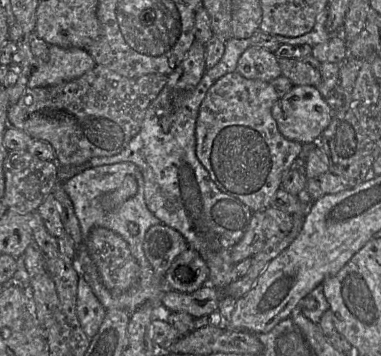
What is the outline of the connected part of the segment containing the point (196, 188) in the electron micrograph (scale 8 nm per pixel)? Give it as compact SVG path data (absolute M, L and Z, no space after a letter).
M230 38L220 61L206 69L193 89L172 91L166 85L148 107L140 131L119 154L96 157L81 166L59 166L58 181L65 183L90 167L121 162L136 164L144 179L148 209L163 224L181 233L187 245L200 254L209 269L208 284L219 291L237 279L231 249L243 237L254 212L237 198L222 192L199 161L196 122L208 90L219 78L236 70L240 56L249 46L250 38Z

